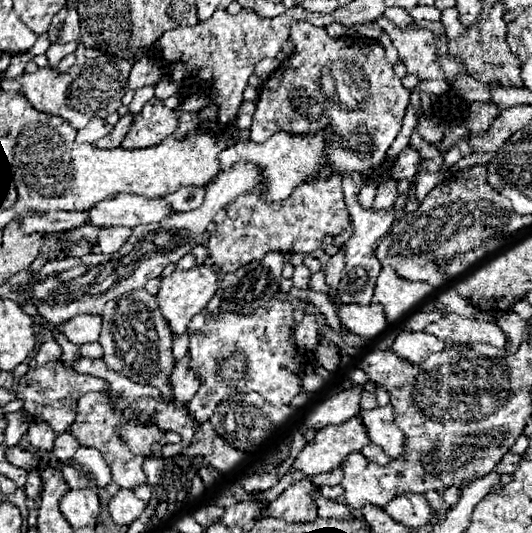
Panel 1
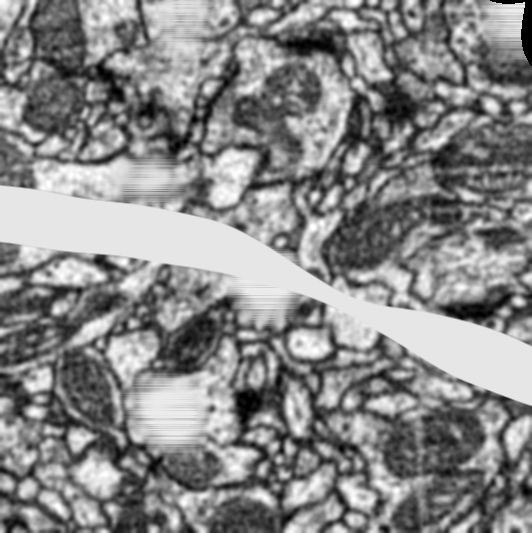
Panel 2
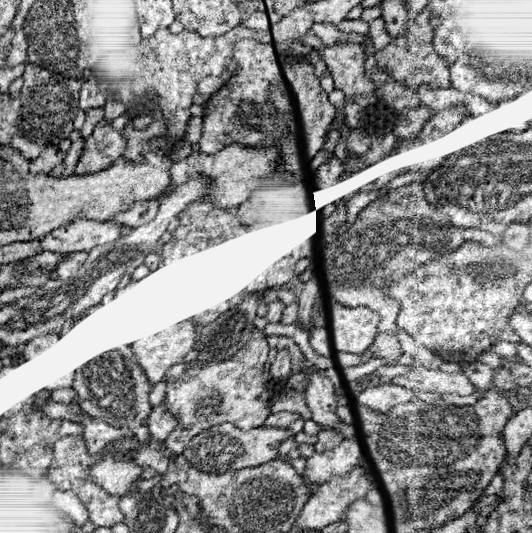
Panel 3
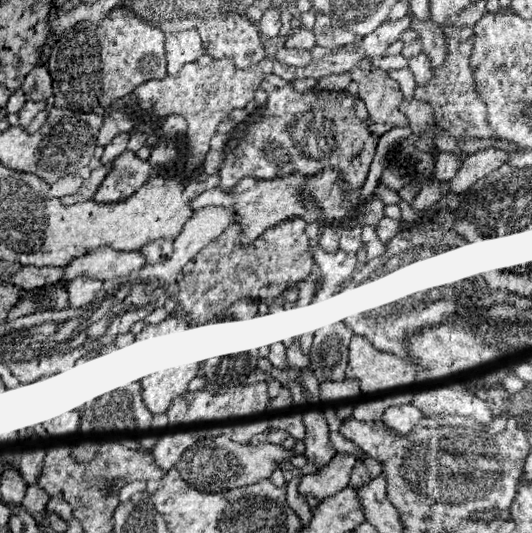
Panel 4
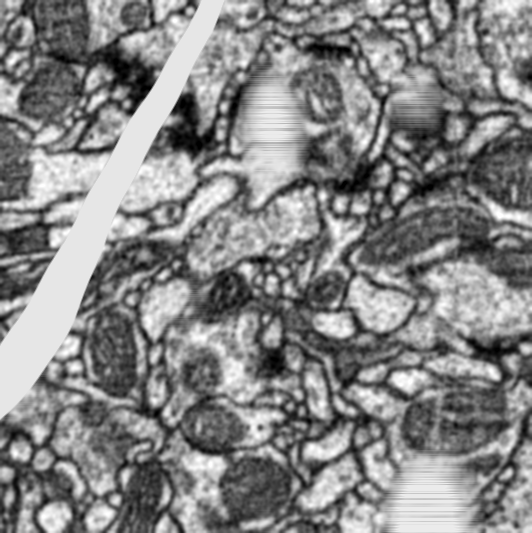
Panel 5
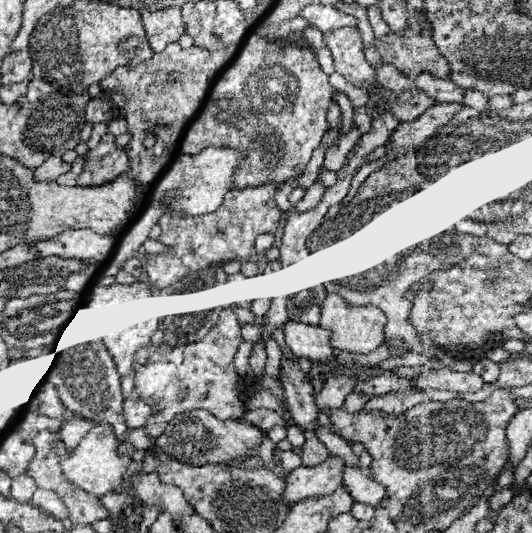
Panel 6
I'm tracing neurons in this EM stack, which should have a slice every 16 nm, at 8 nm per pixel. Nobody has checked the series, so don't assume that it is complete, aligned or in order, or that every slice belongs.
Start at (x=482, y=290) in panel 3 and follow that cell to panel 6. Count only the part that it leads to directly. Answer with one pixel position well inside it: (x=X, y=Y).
(x=469, y=311)

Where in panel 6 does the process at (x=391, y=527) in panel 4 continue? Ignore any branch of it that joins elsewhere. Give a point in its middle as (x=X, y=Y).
(x=359, y=484)

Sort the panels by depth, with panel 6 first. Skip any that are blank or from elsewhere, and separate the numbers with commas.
6, 2, 3, 1, 5, 4

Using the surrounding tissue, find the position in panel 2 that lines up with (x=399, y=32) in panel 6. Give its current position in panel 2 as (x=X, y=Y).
(x=416, y=36)

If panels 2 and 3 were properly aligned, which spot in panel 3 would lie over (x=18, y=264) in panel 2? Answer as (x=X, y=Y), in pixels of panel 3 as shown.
(x=27, y=230)

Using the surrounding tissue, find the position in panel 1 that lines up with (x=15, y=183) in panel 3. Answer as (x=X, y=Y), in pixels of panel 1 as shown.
(x=61, y=150)

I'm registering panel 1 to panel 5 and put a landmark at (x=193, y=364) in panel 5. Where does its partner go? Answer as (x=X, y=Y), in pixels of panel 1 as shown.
(x=223, y=357)

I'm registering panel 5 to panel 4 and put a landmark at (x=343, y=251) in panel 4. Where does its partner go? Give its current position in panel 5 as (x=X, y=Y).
(x=353, y=214)

